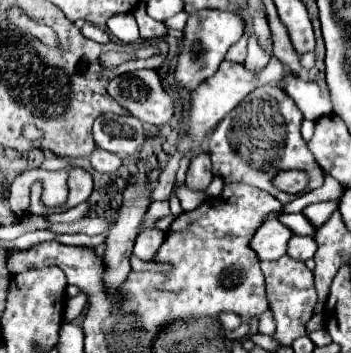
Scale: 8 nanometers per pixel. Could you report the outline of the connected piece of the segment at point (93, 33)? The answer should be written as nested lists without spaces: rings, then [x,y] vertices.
[[[84,25],[82,33],[84,33],[84,37],[88,37],[88,39],[92,39],[96,43],[108,43],[110,41],[110,35],[104,29],[96,27],[96,25]]]

